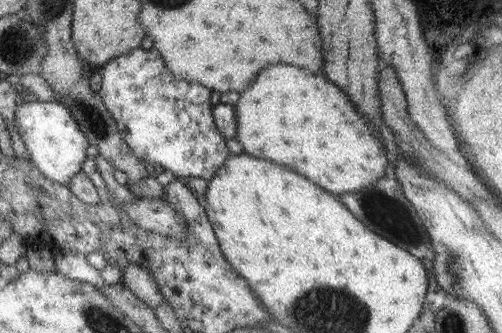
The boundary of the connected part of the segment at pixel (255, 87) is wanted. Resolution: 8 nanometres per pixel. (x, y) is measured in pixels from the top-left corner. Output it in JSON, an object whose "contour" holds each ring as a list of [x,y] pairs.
{"contour":[[[269,65],[257,73],[233,106],[237,126],[234,138],[243,146],[243,153],[285,165],[329,193],[357,192],[387,175],[388,157],[378,133],[375,135],[376,131],[373,131],[371,135],[371,127],[365,125],[349,97],[321,75],[303,73],[303,69],[293,65]]]}

